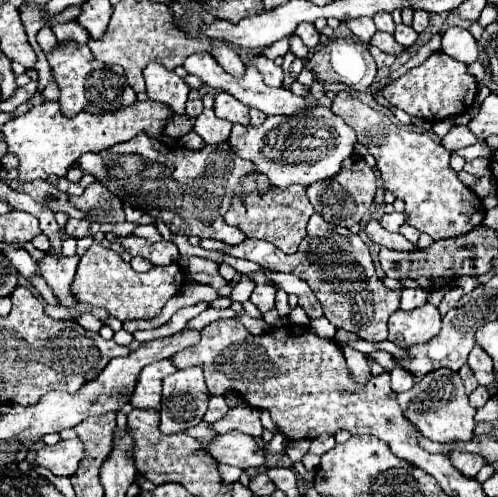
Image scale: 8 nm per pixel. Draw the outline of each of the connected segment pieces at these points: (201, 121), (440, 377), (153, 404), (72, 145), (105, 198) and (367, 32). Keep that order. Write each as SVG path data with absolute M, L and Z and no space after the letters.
M204 110L204 112L196 118L196 124L194 124L194 132L196 132L198 136L202 136L202 140L204 140L206 144L226 142L228 136L230 136L230 128L232 128L232 124L226 122L226 120L216 118L214 110Z
M436 370L416 380L408 392L398 394L398 404L402 414L430 440L446 444L452 440L470 440L474 434L474 414L476 410L468 404L468 396L464 392L464 382L458 372L452 370Z
M166 358L160 362L148 364L138 378L138 384L134 388L134 394L130 398L132 408L148 408L158 410L160 408L160 394L162 394L162 380L170 374L174 374L174 364Z
M152 100L134 102L122 110L114 110L112 114L78 114L74 118L66 118L60 114L58 102L42 102L40 106L34 106L28 114L14 118L4 124L2 136L6 138L8 152L16 154L20 158L20 180L46 180L50 174L66 176L68 168L78 166L78 160L86 152L102 152L106 148L112 148L118 142L128 142L130 138L138 134L148 134L150 138L162 138L164 126L168 118L172 116L172 110L168 106L156 104Z
M100 182L90 184L82 196L72 196L70 202L82 210L88 220L92 222L110 222L110 224L118 224L124 222L124 210L122 210L122 202L118 196L114 196L106 186L102 186Z
M350 18L350 22L346 22L346 26L350 28L350 32L354 36L358 36L362 42L370 42L368 38L374 36L376 26L372 22L372 18Z

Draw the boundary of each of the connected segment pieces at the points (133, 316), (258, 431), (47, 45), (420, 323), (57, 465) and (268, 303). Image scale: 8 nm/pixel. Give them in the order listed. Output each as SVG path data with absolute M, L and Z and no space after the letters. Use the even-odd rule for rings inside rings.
M92 244L82 256L76 276L74 276L74 298L82 304L104 308L110 316L118 320L150 320L160 314L164 304L182 290L186 272L180 264L172 262L168 266L154 266L148 272L134 272L128 262L124 262L116 252L106 250L102 244ZM178 276L178 282L176 282Z
M242 404L226 414L220 422L212 424L212 428L218 434L226 434L232 430L240 430L244 434L250 434L254 438L262 438L262 424L260 424L260 412L256 408L250 408L248 404Z
M44 26L44 28L38 32L38 36L36 36L36 38L38 38L38 44L42 46L42 50L44 50L44 52L50 52L50 50L58 44L50 26Z
M424 304L410 312L396 310L388 320L388 328L390 328L388 340L400 348L428 342L440 332L442 328L440 320L442 316L438 308L432 304Z
M64 440L56 446L44 446L38 450L38 464L48 468L56 476L72 476L84 454L82 440Z
M256 286L250 302L260 310L260 312L268 312L274 308L274 296L276 296L276 288L274 286Z

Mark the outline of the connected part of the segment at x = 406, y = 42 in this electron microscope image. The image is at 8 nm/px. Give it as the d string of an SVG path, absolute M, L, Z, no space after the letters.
M398 24L396 26L396 32L394 32L394 38L398 44L410 48L416 40L418 40L418 32L412 28L412 26L406 26L406 24Z

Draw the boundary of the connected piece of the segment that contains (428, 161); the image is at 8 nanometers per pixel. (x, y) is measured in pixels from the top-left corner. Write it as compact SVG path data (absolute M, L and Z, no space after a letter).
M348 92L336 94L332 100L332 112L356 130L358 142L364 144L376 158L384 190L390 190L396 198L404 200L404 212L408 214L406 224L414 226L418 232L426 232L434 240L458 238L460 234L468 234L482 224L482 200L476 196L474 204L474 192L458 180L448 162L450 154L440 142L432 140L424 132L414 132L410 128L394 124L384 112L372 110L358 98L352 98Z

